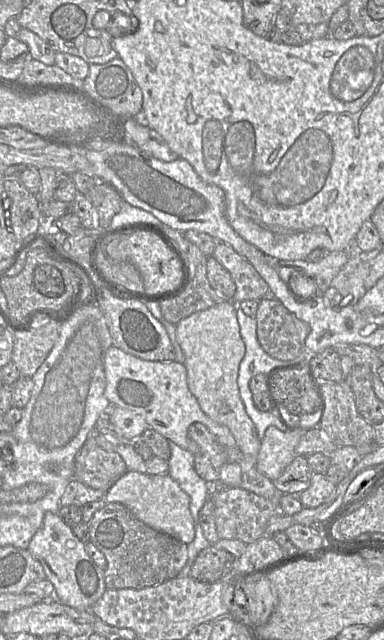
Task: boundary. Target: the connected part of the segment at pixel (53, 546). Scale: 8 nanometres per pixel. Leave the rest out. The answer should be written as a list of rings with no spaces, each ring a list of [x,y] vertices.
[[[47,512],[43,525],[31,539],[28,551],[44,568],[46,579],[54,586],[54,598],[79,611],[88,610],[106,591],[105,575],[87,554],[82,543],[59,513]]]

